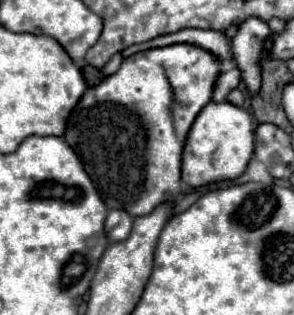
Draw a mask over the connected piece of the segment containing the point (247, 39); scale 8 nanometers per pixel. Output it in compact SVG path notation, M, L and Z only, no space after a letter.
M251 17L239 25L237 35L231 41L231 63L241 69L251 95L257 87L261 87L261 61L265 53L265 39L269 39L269 35L271 31L267 23Z

